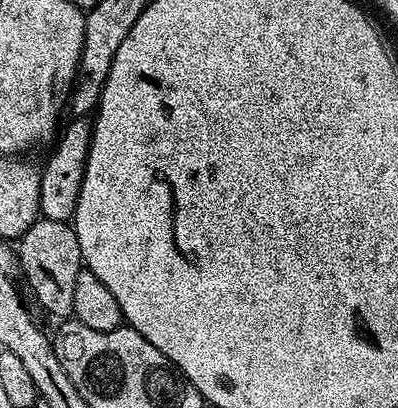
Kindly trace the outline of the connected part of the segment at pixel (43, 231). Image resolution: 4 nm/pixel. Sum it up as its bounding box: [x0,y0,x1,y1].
[17,219,84,317]

